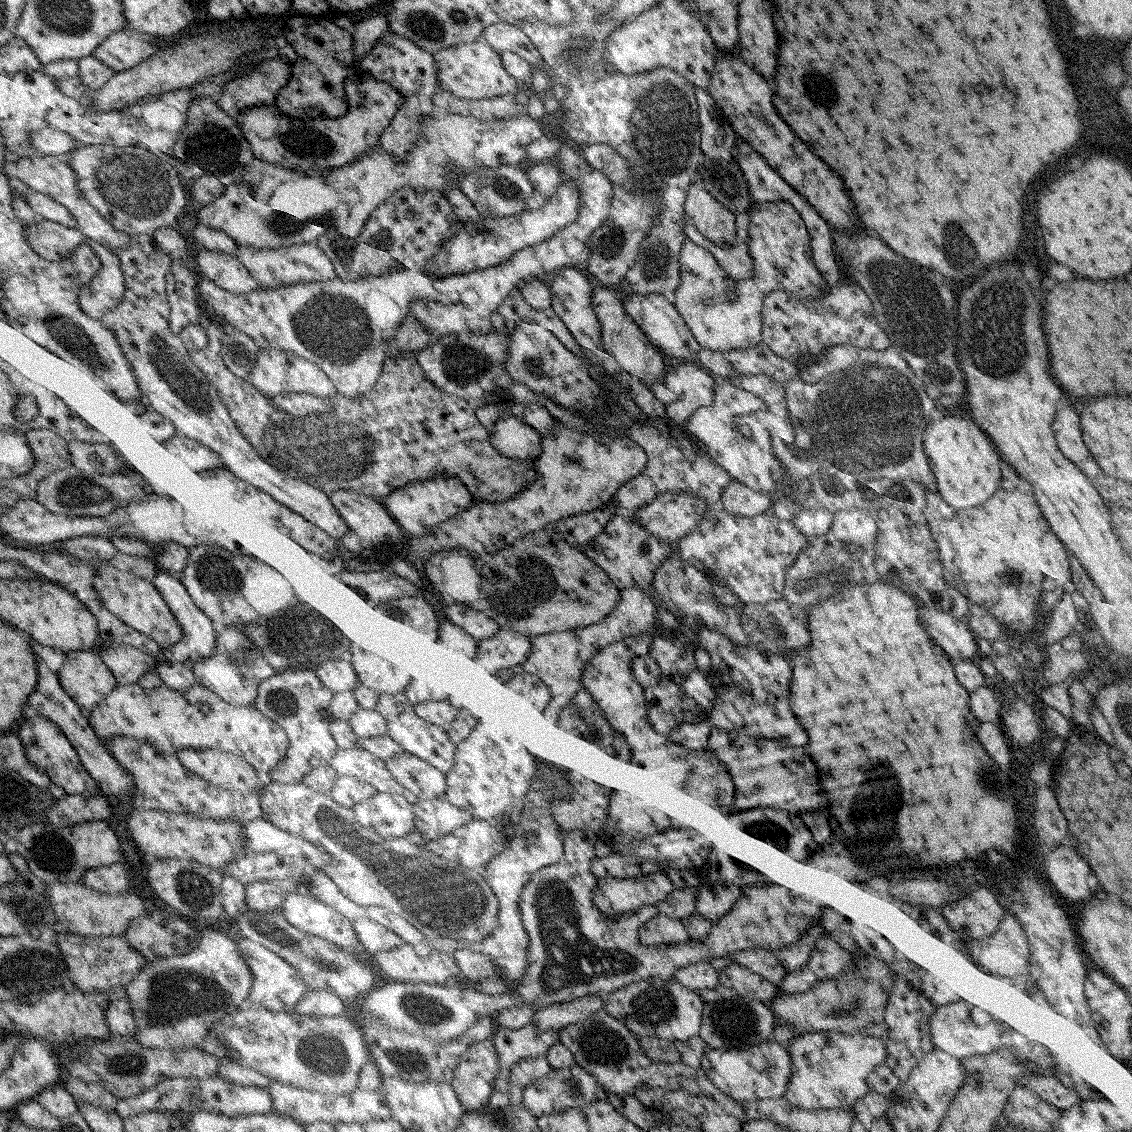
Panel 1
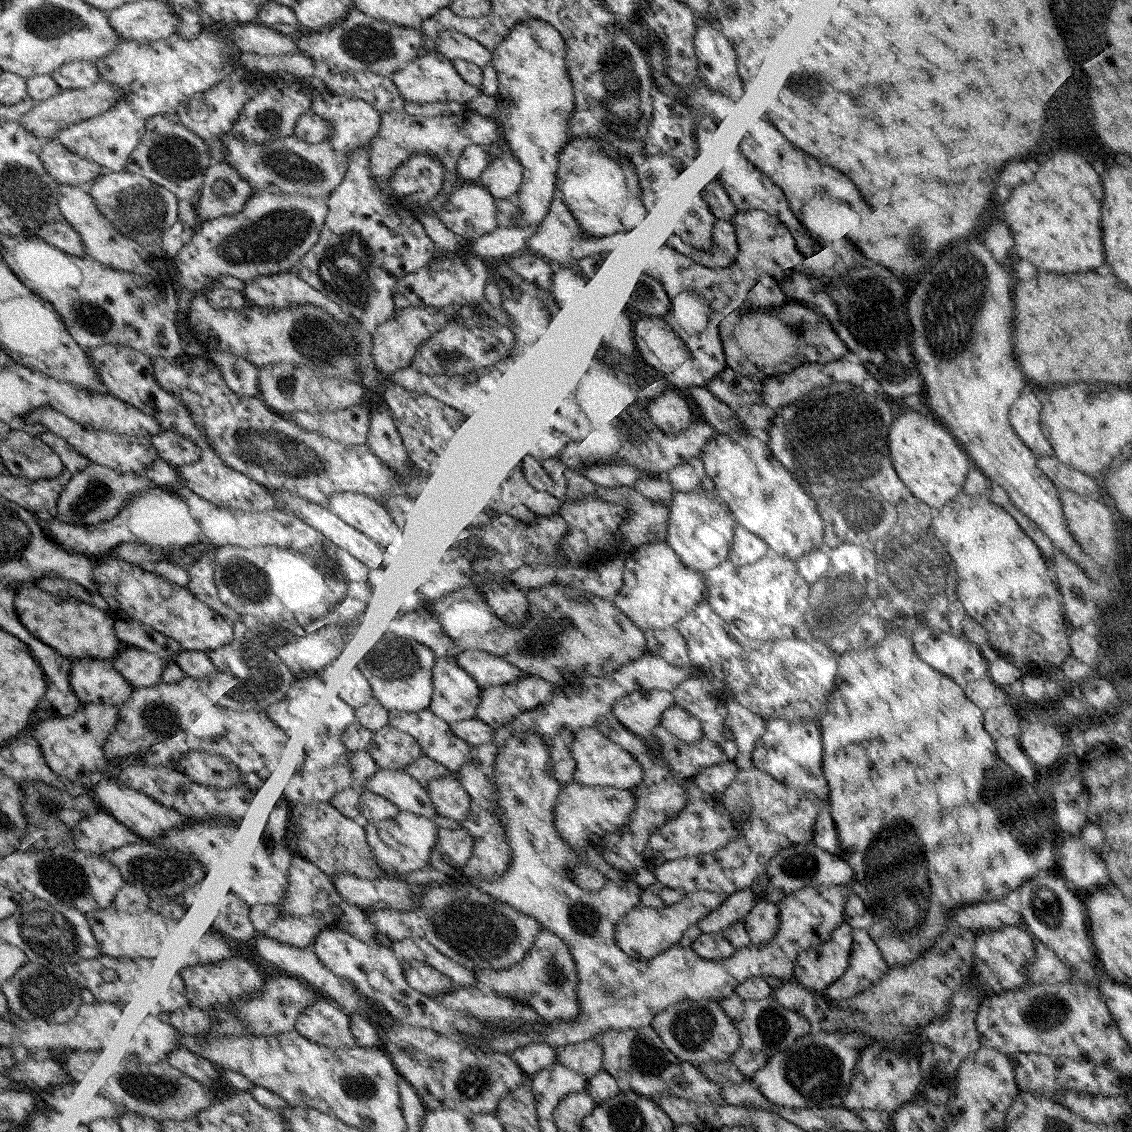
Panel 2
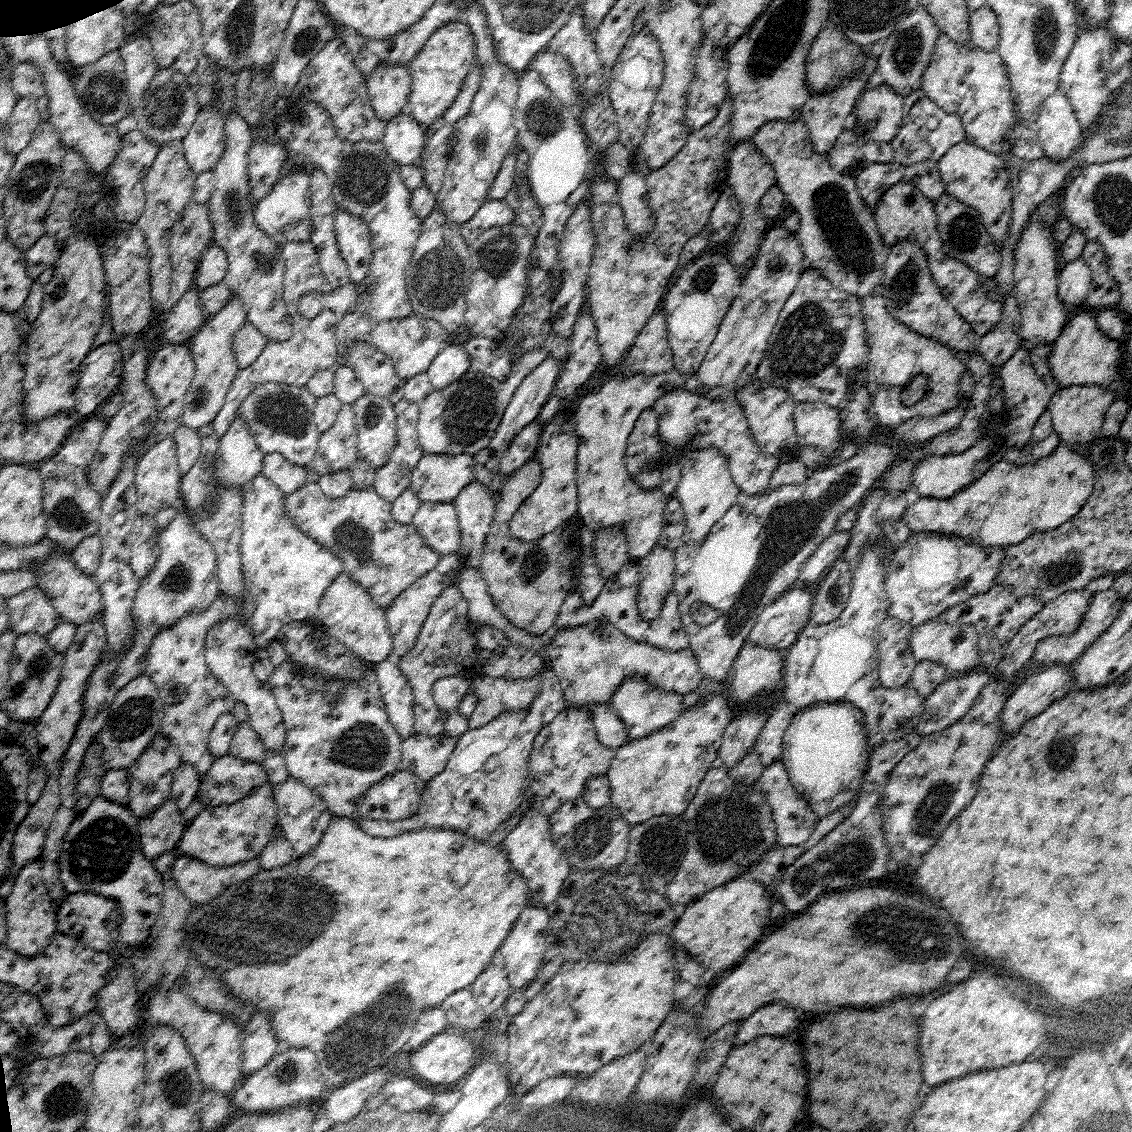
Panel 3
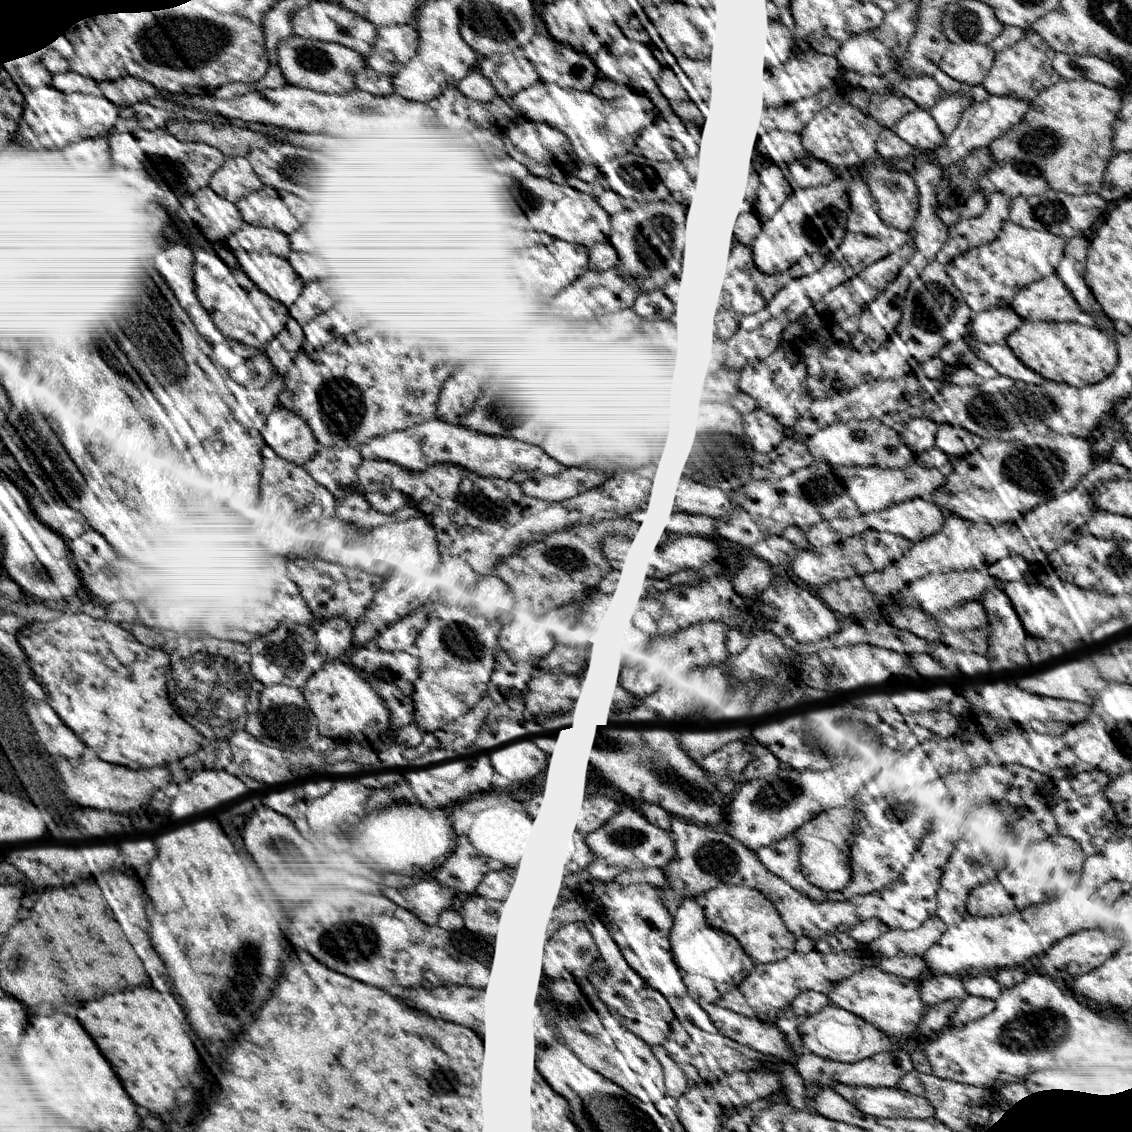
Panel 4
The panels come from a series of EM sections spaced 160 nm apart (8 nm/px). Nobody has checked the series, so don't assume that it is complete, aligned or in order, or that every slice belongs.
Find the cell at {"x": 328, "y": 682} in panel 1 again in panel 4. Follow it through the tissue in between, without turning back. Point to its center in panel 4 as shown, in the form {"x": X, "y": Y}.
{"x": 765, "y": 432}

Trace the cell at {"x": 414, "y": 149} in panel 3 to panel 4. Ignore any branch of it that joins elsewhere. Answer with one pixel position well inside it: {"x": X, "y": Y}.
{"x": 993, "y": 325}

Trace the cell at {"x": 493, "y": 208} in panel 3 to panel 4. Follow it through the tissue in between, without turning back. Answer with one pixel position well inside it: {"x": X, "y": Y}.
{"x": 918, "y": 433}

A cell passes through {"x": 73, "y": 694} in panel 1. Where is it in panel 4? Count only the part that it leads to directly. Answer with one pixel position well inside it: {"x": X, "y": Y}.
{"x": 1050, "y": 299}

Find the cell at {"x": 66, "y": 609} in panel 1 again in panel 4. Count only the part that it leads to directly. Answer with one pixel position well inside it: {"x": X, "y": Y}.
{"x": 1076, "y": 353}

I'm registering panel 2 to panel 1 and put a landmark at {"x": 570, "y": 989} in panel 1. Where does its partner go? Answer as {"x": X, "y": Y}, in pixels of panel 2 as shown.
{"x": 613, "y": 1016}

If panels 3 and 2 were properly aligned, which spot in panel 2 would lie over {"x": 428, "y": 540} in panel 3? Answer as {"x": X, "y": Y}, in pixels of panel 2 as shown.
{"x": 525, "y": 720}

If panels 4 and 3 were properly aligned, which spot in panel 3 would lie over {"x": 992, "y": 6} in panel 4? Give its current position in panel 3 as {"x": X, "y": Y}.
{"x": 94, "y": 49}

